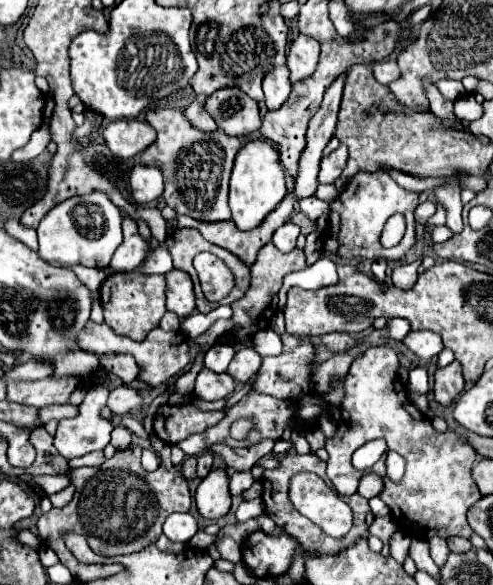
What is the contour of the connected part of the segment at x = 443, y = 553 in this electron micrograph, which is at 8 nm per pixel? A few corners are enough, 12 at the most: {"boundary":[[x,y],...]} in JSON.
{"boundary":[[442,538],[430,540],[430,556],[444,566],[450,548]]}

